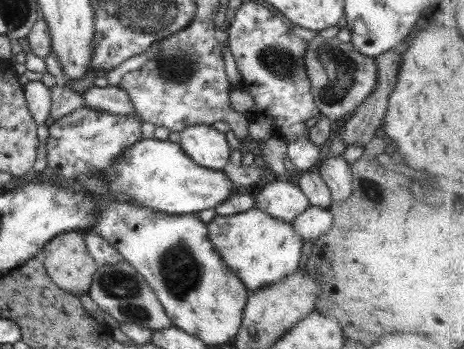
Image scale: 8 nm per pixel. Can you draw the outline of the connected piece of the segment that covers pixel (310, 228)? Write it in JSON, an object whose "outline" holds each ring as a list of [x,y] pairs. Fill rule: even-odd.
{"outline":[[[307,206],[291,222],[292,228],[301,237],[301,242],[318,239],[322,234],[329,231],[332,218],[327,209],[321,207]]]}

